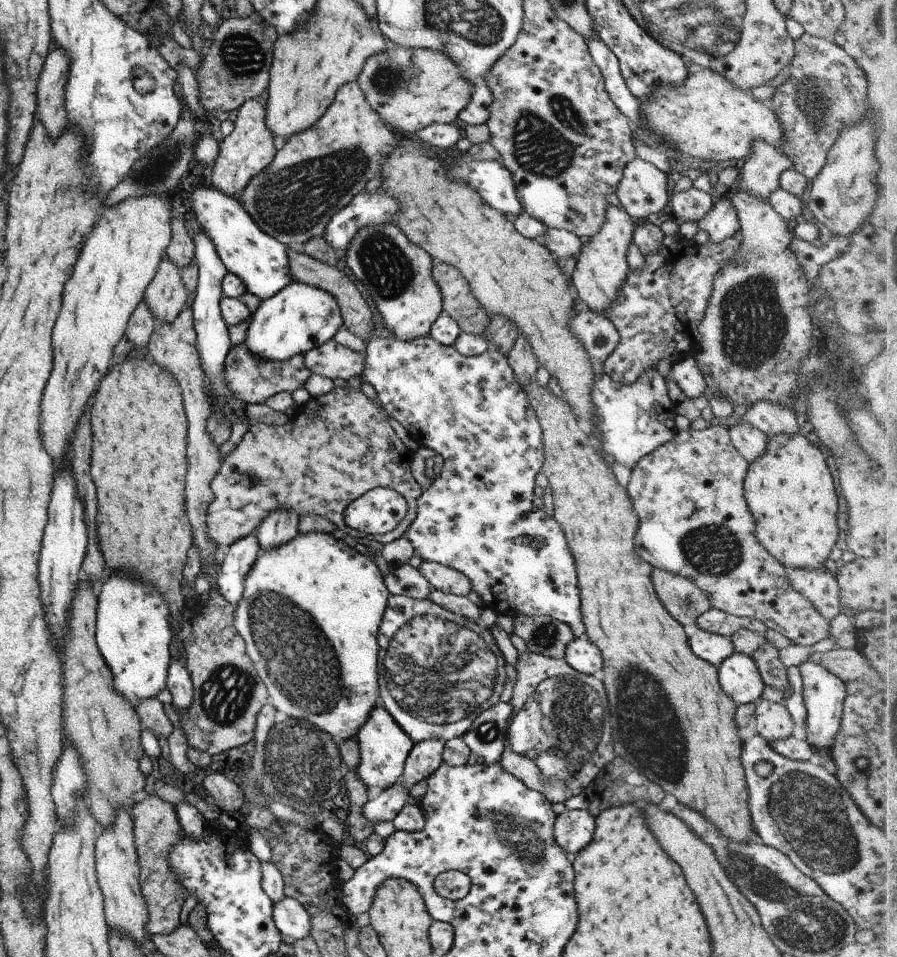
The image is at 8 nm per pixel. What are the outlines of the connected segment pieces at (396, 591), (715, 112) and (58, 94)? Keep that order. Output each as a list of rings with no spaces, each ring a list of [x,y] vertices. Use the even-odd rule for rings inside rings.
[[[401,564],[398,567],[389,566],[389,572],[385,574],[383,584],[389,595],[407,596],[413,600],[425,600],[431,592],[425,578],[409,564]]]
[[[687,66],[687,78],[683,86],[657,86],[651,98],[643,100],[641,128],[633,130],[634,138],[651,148],[663,151],[665,144],[675,144],[677,153],[701,159],[706,166],[717,161],[745,160],[751,142],[763,140],[781,153],[783,128],[775,118],[768,102],[751,96],[749,90],[735,88],[725,76],[699,67]]]
[[[53,48],[43,64],[39,82],[37,82],[37,120],[45,126],[49,138],[57,138],[65,124],[67,114],[63,108],[63,90],[67,82],[67,54],[61,48]]]

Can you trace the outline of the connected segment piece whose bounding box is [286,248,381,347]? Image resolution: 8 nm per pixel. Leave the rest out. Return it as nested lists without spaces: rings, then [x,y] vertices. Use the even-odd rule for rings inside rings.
[[[287,250],[287,266],[289,266],[289,274],[291,274],[291,280],[299,283],[319,288],[331,294],[337,302],[340,316],[343,322],[343,328],[346,329],[353,337],[355,344],[364,347],[369,336],[380,334],[377,329],[373,330],[373,322],[371,322],[371,310],[369,306],[365,304],[365,300],[361,298],[359,290],[353,284],[353,280],[344,274],[341,269],[337,269],[333,266],[327,266],[325,262],[319,262],[319,260],[313,260],[311,256],[307,254],[298,254],[297,252],[291,252]]]

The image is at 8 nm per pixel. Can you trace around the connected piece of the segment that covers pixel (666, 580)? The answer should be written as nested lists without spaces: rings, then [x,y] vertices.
[[[655,568],[650,578],[659,602],[681,627],[695,625],[695,620],[711,608],[707,596],[687,578]]]

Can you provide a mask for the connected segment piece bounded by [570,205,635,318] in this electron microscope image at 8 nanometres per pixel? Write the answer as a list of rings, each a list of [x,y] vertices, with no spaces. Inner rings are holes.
[[[607,206],[605,222],[594,236],[589,238],[587,244],[581,246],[576,258],[576,266],[570,277],[577,292],[579,302],[587,310],[601,314],[607,318],[607,310],[615,296],[619,296],[619,288],[627,278],[629,266],[626,262],[626,251],[631,243],[635,223],[623,212],[620,206]]]

